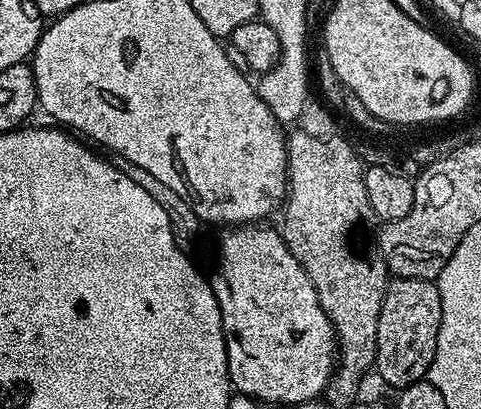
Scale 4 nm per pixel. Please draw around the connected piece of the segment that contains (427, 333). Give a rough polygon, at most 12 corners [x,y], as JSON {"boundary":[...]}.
{"boundary":[[391,278],[374,367],[393,389],[426,379],[440,333],[433,279]]}

